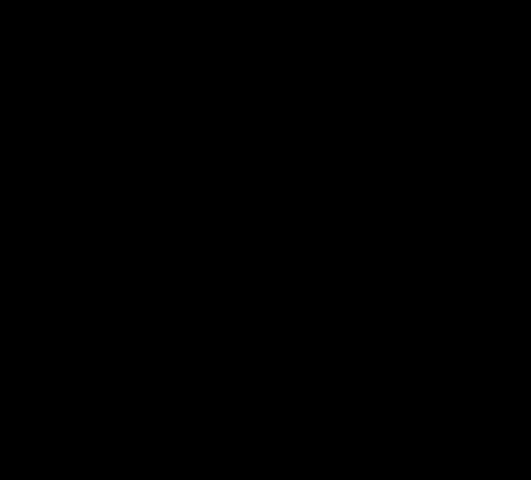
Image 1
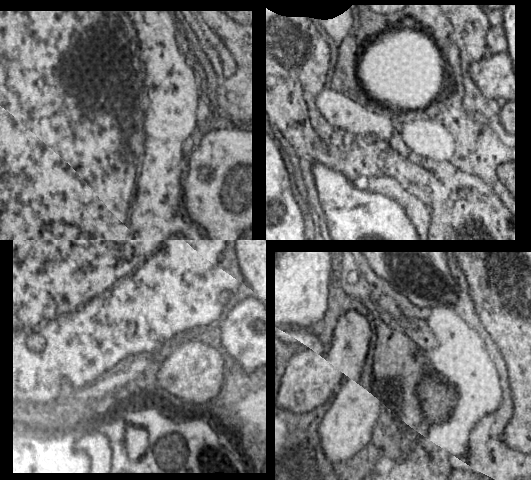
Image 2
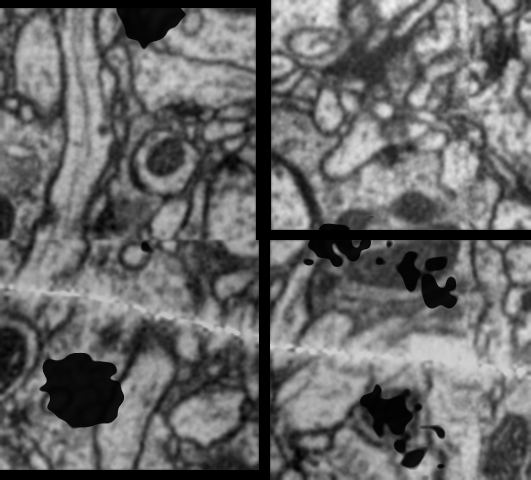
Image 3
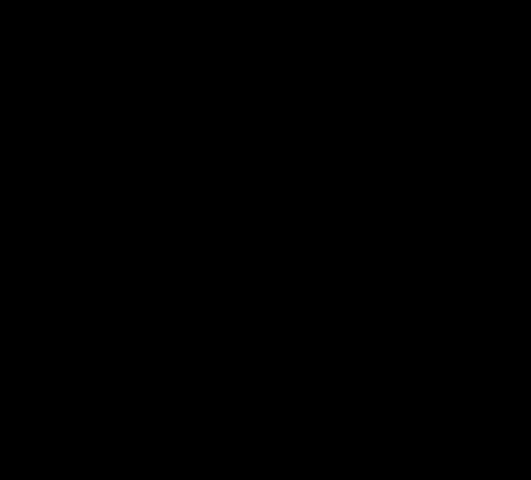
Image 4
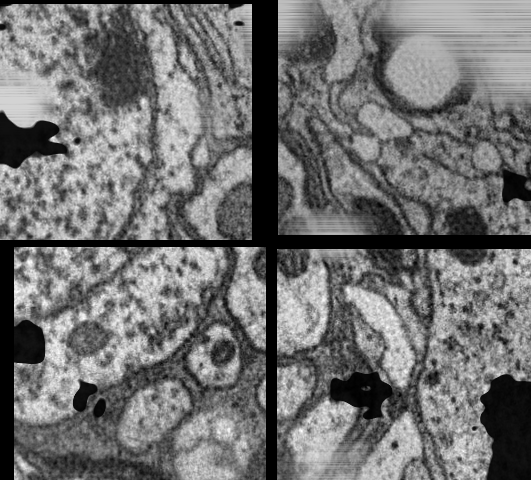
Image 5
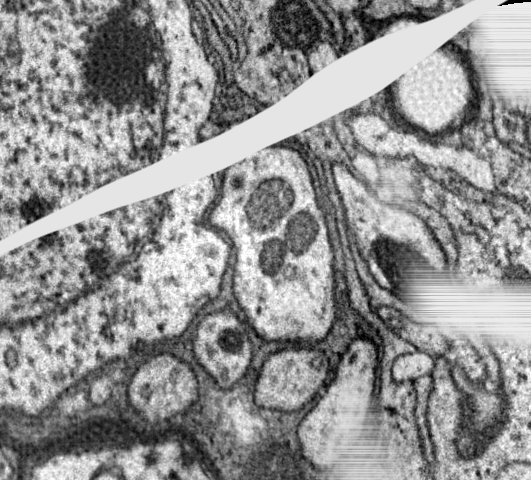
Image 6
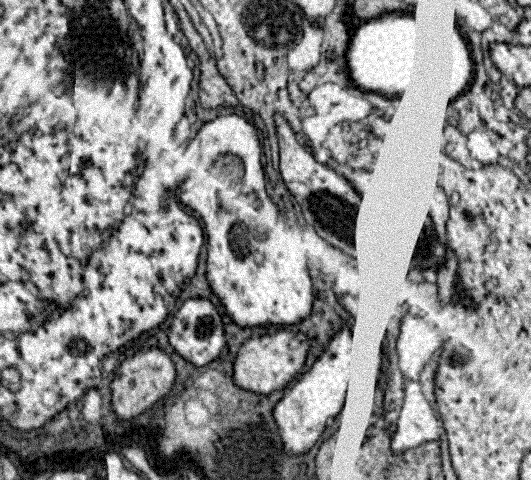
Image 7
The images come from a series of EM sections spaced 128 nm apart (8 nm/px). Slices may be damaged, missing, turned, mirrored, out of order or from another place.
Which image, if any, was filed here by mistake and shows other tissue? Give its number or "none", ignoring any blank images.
3

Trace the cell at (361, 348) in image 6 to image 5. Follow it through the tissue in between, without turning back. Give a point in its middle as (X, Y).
(316, 439)

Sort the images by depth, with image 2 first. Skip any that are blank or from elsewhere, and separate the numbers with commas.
2, 6, 7, 5

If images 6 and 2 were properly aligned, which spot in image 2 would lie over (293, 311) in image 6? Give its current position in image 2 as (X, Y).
(285, 303)

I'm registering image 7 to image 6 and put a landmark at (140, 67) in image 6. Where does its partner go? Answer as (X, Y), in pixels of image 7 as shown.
(116, 54)

